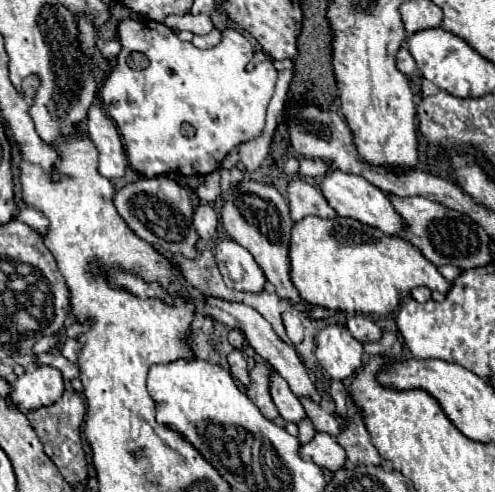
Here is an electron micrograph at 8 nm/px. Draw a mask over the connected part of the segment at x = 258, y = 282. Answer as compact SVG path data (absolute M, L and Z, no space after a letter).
M224 239L216 243L214 257L224 283L236 291L262 291L266 277L256 265L254 257L234 239Z

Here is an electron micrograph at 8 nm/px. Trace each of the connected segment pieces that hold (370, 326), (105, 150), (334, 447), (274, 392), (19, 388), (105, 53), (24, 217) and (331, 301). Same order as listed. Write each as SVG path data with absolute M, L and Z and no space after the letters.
M362 315L350 317L348 323L346 323L346 327L350 329L350 333L360 343L378 343L382 339L382 329L374 321L370 321L370 319L362 317Z
M92 105L88 111L88 121L86 121L86 133L94 147L98 149L100 165L98 173L104 175L106 179L118 179L124 175L128 167L128 159L116 129L116 123L106 115L104 109Z
M320 431L314 433L310 443L300 445L300 457L316 463L318 467L326 467L330 471L336 471L346 461L346 453L336 443L336 439L328 433L320 433Z
M278 373L270 375L270 397L286 421L298 423L302 417L306 417L298 397L290 391L288 383Z
M38 365L12 383L10 401L22 411L32 411L56 403L62 393L64 379L60 369L52 365Z
M114 39L114 40L107 41L104 44L101 53L103 58L107 62L110 62L116 58L120 50L121 50L121 44L119 43L118 40Z
M24 207L24 209L20 209L18 219L20 219L22 223L30 225L32 229L40 231L40 233L48 233L48 231L50 231L50 221L48 221L48 219L46 219L46 215L44 215L44 213L40 213L38 209Z
M304 217L294 223L290 231L290 281L300 291L300 297L310 305L320 305L328 309L342 309L348 313L376 313L388 315L398 309L402 299L410 297L410 289L424 285L432 291L448 293L450 283L438 273L438 269L406 239L388 237L380 229L364 225L348 217Z

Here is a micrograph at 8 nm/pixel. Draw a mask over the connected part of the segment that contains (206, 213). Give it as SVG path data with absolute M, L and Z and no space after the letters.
M206 203L198 205L194 211L194 227L196 227L198 235L208 241L214 235L216 225L218 225L218 213Z

